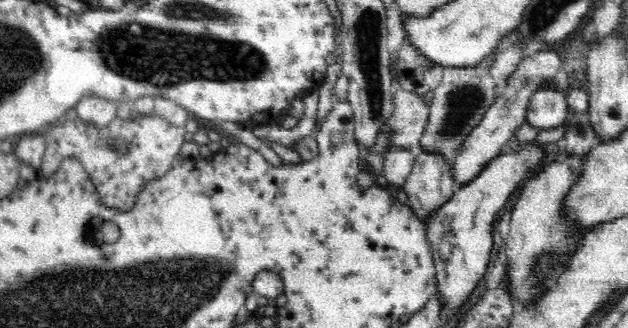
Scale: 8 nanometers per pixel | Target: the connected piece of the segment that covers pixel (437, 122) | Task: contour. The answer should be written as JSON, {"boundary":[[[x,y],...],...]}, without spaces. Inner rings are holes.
{"boundary":[[[490,53],[482,62],[467,69],[443,68],[441,83],[432,90],[434,98],[432,98],[432,104],[428,106],[430,114],[428,114],[428,122],[420,138],[417,153],[432,151],[432,153],[440,153],[442,157],[452,162],[455,160],[464,139],[474,130],[488,107],[496,100],[497,95],[494,93],[496,82],[490,73],[496,57],[496,53]]]}

